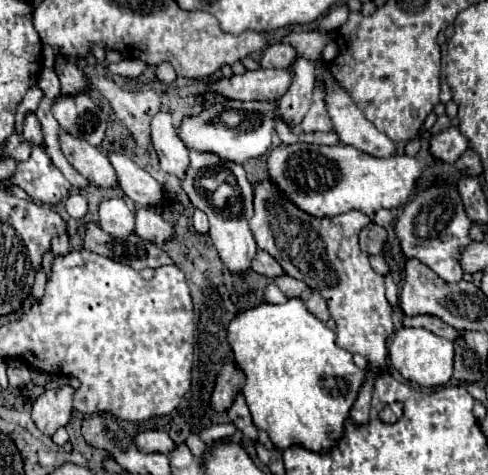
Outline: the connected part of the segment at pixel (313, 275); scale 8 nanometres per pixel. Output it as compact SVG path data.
M270 181L258 183L254 187L254 217L250 219L250 229L258 247L270 253L280 263L286 275L304 281L308 287L316 289L326 299L328 311L332 319L336 321L336 335L338 335L336 343L350 353L364 355L372 365L380 369L384 367L384 361L386 361L386 339L394 333L394 325L390 317L392 307L388 305L384 297L384 275L376 273L370 267L368 253L364 253L358 243L360 231L368 225L368 221L370 217L366 217L360 211L350 211L346 215L336 215L328 219L316 219L300 211L298 207L292 207L288 199L282 199Z

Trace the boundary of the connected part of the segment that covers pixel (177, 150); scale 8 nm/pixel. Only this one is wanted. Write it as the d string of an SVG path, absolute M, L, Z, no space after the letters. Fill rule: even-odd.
M158 111L150 127L152 127L152 147L156 151L160 169L182 179L190 161L184 141L176 135L176 127L172 125L170 113Z

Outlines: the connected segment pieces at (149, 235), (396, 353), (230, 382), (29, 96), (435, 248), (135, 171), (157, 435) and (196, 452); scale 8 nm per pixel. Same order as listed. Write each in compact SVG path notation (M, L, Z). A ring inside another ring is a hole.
M140 207L140 209L136 209L136 229L134 229L134 233L160 247L172 237L172 225L166 223L152 209Z
M402 327L398 329L388 345L388 355L392 367L408 381L418 383L420 387L438 387L450 381L452 363L454 363L454 343L434 335L422 327Z
M226 363L216 377L216 385L214 385L214 391L210 397L212 409L226 411L232 405L234 395L240 391L242 383L244 383L242 371L234 363Z
M34 84L30 89L28 89L26 95L22 101L18 104L16 108L16 118L15 118L15 132L22 133L23 131L23 120L26 112L31 108L37 108L41 99L43 97L42 90Z
M436 183L428 189L420 189L416 197L406 203L394 223L394 233L400 241L404 259L418 259L428 265L444 281L462 281L460 257L472 243L470 237L472 219L464 211L458 189L452 183Z
M108 153L108 161L112 163L112 167L116 171L120 189L134 203L154 205L154 207L166 203L160 183L150 173L140 169L130 157L126 157L122 153Z
M148 429L148 431L138 433L136 435L136 443L138 443L140 451L146 451L146 453L152 453L152 451L170 453L172 447L174 447L174 441L168 437L168 433L154 431L154 429Z
M190 433L190 435L188 435L186 445L188 445L188 449L192 451L192 455L194 455L194 457L198 457L198 459L202 459L202 457L204 457L206 443L202 443L202 441L200 441L200 437L198 437L196 433Z

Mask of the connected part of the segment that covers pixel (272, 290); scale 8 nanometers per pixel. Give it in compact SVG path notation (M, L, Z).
M270 283L270 285L264 289L264 299L266 299L268 303L286 303L286 295L284 295L274 283Z

